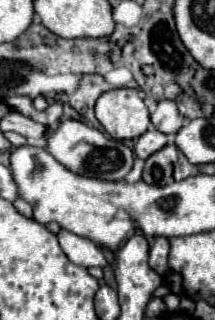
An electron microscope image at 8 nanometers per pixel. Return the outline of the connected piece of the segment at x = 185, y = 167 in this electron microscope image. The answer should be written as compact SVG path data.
M180 155L180 161L178 161L176 171L174 171L174 177L180 181L180 179L186 179L190 175L198 175L198 167L192 165L184 155Z

